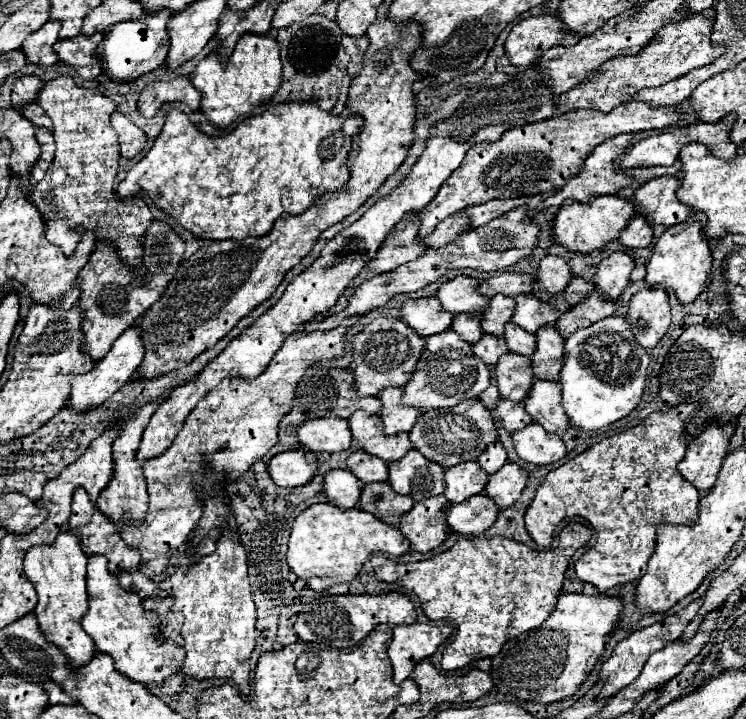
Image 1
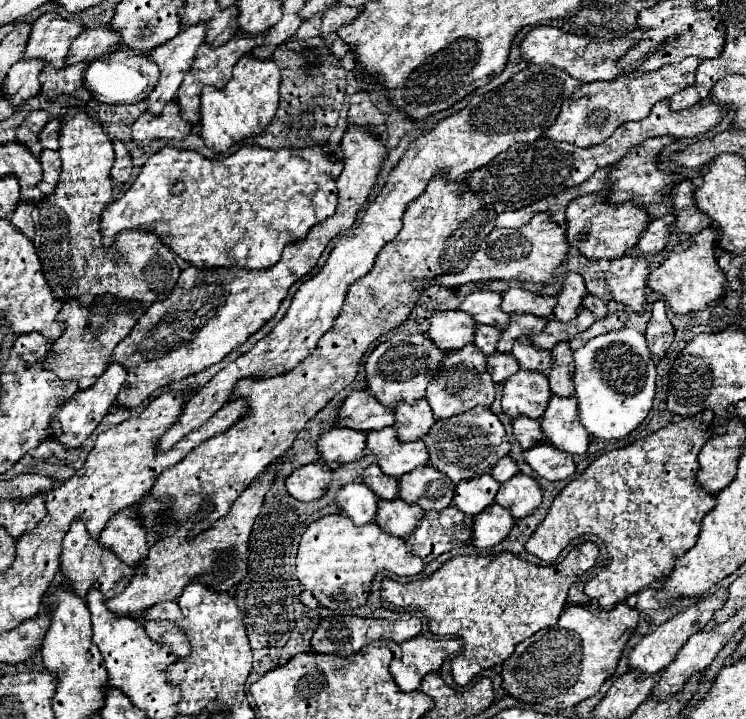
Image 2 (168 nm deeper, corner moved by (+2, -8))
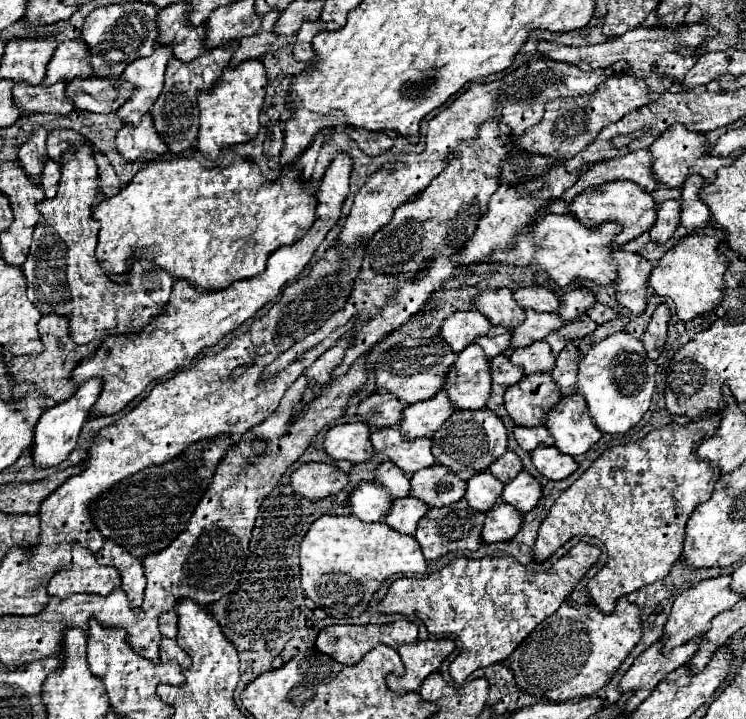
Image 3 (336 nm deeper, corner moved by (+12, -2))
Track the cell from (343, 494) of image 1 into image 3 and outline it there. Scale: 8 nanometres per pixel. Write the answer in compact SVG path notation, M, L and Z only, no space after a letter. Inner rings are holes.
M360 482L348 496L350 512L364 522L382 522L392 502L390 494L384 494L374 482Z

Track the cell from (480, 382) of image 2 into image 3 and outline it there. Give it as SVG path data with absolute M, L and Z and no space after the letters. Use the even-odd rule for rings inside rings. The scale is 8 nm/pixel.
M478 344L466 346L444 376L444 394L454 410L480 410L490 396L490 366Z

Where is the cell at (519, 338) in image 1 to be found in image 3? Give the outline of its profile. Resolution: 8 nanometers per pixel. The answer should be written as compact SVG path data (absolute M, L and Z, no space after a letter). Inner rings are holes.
M532 342L530 346L516 348L510 354L510 362L524 370L524 374L534 372L552 372L554 370L554 356L546 342Z

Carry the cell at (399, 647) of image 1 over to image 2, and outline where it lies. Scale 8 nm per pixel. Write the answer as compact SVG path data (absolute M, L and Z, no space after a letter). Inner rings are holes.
M418 636L400 644L402 658L392 660L390 674L402 692L414 692L426 674L438 672L444 660L460 648L460 640L428 640Z

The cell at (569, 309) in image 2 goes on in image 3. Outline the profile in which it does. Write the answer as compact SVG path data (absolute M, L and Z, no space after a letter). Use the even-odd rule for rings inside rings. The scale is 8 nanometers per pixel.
M576 286L576 288L572 288L570 292L566 292L566 294L560 298L558 314L560 314L560 318L562 318L564 322L568 322L568 320L580 316L582 312L586 312L588 306L592 306L594 300L596 300L596 298L594 298L594 294L592 294L588 288Z

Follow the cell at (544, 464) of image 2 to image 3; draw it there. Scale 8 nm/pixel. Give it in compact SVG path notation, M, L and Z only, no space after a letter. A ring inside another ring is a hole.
M538 446L536 450L530 452L530 458L532 458L532 464L536 466L536 470L548 480L562 480L578 468L578 464L572 456L562 454L554 446Z

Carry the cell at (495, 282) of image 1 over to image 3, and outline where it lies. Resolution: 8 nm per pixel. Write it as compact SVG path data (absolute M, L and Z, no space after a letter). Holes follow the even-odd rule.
M534 286L534 288L518 288L514 292L514 300L522 308L532 308L536 312L556 312L560 302L558 296L544 288L544 286Z

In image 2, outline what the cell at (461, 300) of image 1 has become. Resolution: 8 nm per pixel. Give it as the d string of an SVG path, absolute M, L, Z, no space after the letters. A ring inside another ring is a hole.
M480 290L466 296L466 300L460 304L460 310L472 314L478 324L506 328L506 324L510 322L510 314L502 312L500 302L502 302L502 294L492 290Z

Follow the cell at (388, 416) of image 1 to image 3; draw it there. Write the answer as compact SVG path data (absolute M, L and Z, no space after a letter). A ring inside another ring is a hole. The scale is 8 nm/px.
M438 392L430 400L422 400L416 404L410 404L404 408L402 420L398 422L398 428L408 438L430 438L434 430L442 426L442 422L452 414L452 406L448 398Z

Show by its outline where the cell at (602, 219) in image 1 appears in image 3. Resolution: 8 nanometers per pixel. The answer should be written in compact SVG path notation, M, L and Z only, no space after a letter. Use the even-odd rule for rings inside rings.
M628 180L606 182L596 188L588 188L580 196L576 196L576 200L570 204L570 214L580 218L580 222L584 222L586 226L596 226L608 220L622 224L622 232L614 236L612 244L624 246L626 242L638 238L652 226L652 222L656 220L656 202L652 200L652 196L646 190L642 190L634 182Z

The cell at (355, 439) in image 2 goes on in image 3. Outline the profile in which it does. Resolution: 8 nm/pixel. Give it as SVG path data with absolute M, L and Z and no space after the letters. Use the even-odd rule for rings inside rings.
M346 422L328 428L324 436L324 450L334 460L346 460L352 464L364 462L372 456L372 444L368 442L370 428L364 422Z

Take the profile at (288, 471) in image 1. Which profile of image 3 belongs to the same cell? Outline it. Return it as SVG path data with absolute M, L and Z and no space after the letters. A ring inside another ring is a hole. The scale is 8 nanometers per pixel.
M322 462L302 464L290 476L292 490L308 500L318 500L318 498L336 494L338 490L346 486L346 482L348 480L344 470L332 464L322 464Z

